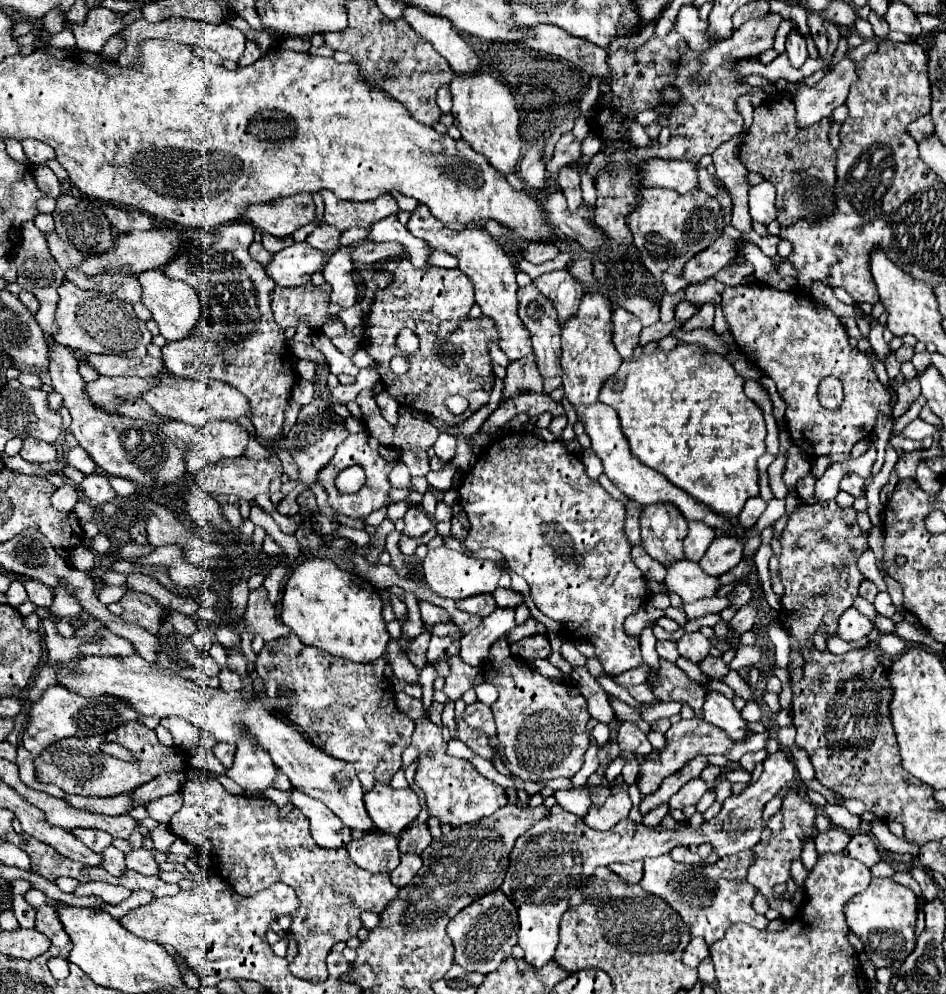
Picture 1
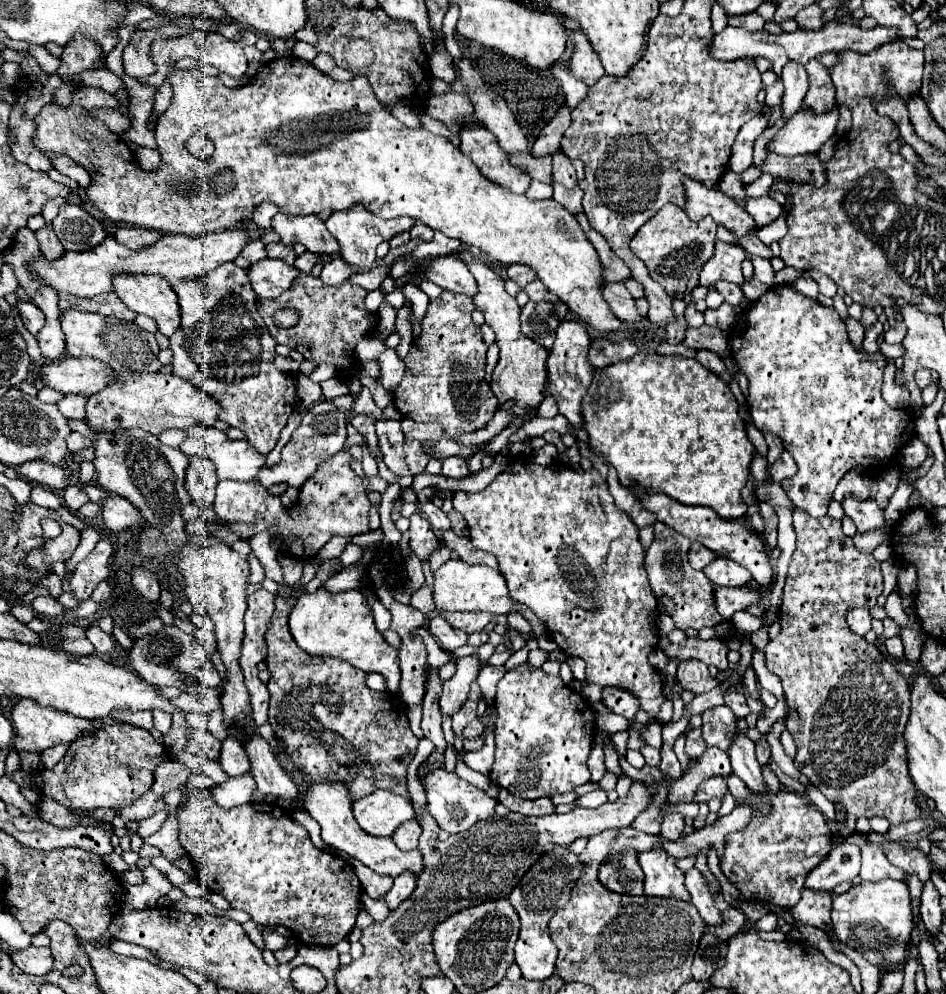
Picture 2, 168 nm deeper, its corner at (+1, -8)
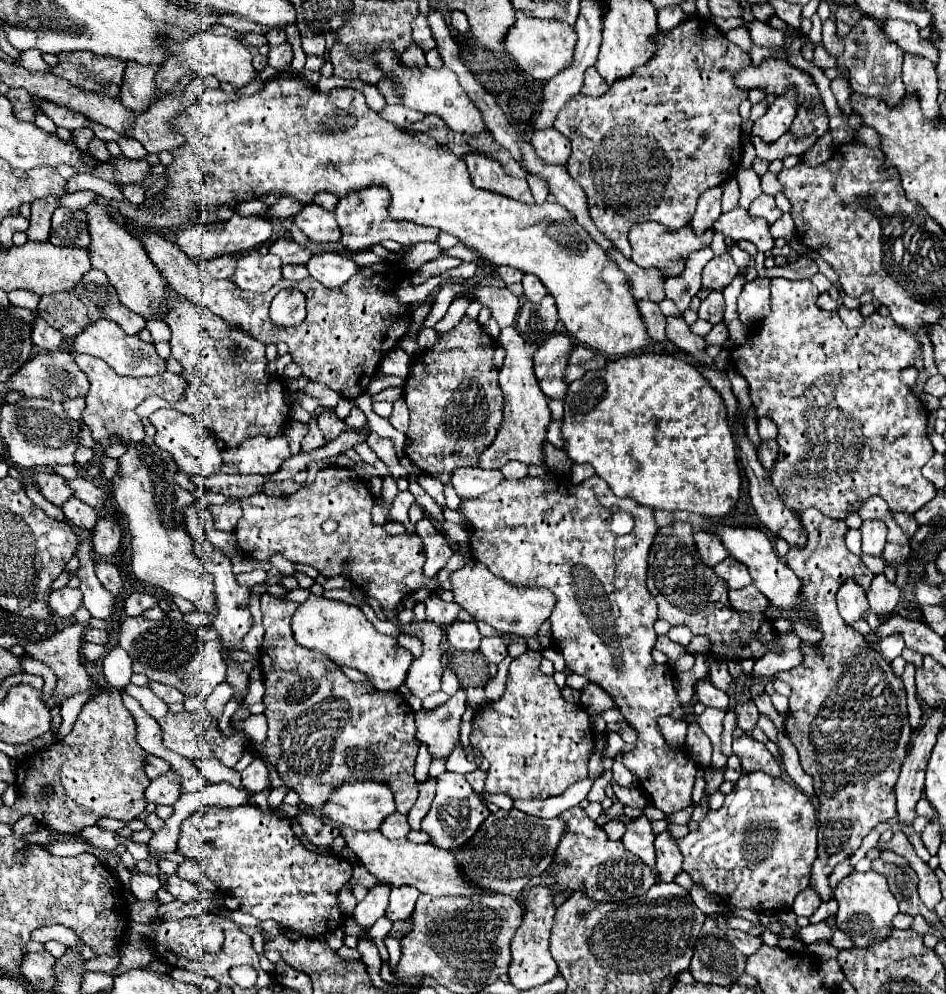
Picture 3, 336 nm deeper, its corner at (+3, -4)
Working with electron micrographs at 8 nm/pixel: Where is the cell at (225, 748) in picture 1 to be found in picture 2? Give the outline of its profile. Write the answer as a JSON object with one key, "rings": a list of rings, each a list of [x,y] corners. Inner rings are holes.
{"rings":[[[227,738],[223,742],[221,754],[219,754],[219,764],[227,776],[239,776],[249,770],[249,758],[235,738]]]}

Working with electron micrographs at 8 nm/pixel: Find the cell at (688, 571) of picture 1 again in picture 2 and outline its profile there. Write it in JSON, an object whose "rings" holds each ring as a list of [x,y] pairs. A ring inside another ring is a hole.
{"rings":[[[747,586],[743,588],[717,588],[713,592],[715,608],[723,618],[731,618],[735,612],[745,610],[749,604],[757,602],[755,592],[751,592]]]}

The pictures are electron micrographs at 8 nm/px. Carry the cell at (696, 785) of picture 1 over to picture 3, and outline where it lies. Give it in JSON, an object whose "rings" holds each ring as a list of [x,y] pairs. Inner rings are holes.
{"rings":[[[663,832],[655,840],[655,862],[657,862],[657,882],[673,882],[681,872],[681,852],[677,850],[677,842]]]}

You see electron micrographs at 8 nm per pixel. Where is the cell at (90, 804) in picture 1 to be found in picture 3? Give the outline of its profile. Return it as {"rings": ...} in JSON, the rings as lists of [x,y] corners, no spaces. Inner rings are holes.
{"rings":[[[175,770],[165,772],[165,776],[159,776],[157,780],[151,780],[147,788],[147,800],[155,804],[175,804],[181,796],[181,784]]]}

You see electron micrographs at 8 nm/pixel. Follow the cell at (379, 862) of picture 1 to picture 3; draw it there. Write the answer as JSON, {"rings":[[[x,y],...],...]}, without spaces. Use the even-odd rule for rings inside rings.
{"rings":[[[377,886],[367,892],[365,900],[357,904],[353,912],[353,920],[361,930],[369,930],[381,916],[385,916],[389,904],[389,888]]]}

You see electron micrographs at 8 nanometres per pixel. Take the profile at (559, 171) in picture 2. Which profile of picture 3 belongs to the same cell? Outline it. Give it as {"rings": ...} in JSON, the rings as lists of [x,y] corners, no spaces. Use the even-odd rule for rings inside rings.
{"rings":[[[555,128],[535,130],[529,142],[531,142],[533,150],[537,152],[537,156],[543,162],[547,162],[547,164],[561,164],[561,166],[567,164],[569,154],[571,154],[571,144]]]}

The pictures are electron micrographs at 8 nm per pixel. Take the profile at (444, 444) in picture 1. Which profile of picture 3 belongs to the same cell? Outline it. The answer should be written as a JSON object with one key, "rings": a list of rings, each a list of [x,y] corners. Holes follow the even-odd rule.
{"rings":[[[459,468],[451,476],[451,484],[461,500],[479,498],[485,492],[501,484],[501,470],[483,470],[483,468]]]}

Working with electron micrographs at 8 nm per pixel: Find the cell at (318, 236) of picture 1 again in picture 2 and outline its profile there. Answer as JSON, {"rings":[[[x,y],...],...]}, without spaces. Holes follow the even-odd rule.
{"rings":[[[303,252],[301,256],[297,256],[295,260],[295,266],[301,270],[301,272],[311,272],[311,268],[321,262],[321,254],[315,254],[315,252]]]}

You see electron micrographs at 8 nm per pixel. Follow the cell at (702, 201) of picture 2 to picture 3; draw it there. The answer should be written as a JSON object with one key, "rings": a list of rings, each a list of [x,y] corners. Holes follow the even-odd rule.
{"rings":[[[737,206],[729,214],[721,214],[715,222],[715,230],[733,242],[747,240],[759,248],[759,252],[767,252],[775,246],[775,238],[769,232],[769,224],[761,218],[753,218],[745,208]]]}

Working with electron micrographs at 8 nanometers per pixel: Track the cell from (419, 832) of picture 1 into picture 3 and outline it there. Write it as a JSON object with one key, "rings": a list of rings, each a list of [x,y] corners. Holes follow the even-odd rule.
{"rings":[[[393,812],[391,816],[387,816],[379,828],[383,832],[383,836],[387,836],[389,840],[397,840],[397,838],[405,838],[407,832],[411,830],[407,824],[407,816]]]}

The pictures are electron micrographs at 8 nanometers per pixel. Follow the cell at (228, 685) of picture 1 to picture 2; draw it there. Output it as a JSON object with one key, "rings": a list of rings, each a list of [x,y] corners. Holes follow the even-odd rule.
{"rings":[[[207,690],[207,694],[181,694],[179,698],[173,698],[173,702],[187,710],[187,712],[203,712],[211,714],[213,710],[219,710],[219,692],[217,690]]]}

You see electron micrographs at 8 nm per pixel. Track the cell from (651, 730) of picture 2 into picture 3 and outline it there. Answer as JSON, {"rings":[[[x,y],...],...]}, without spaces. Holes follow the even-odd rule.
{"rings":[[[623,722],[621,724],[607,724],[607,732],[619,732],[627,744],[635,744],[635,740],[637,740],[637,732],[629,724],[623,724]]]}

